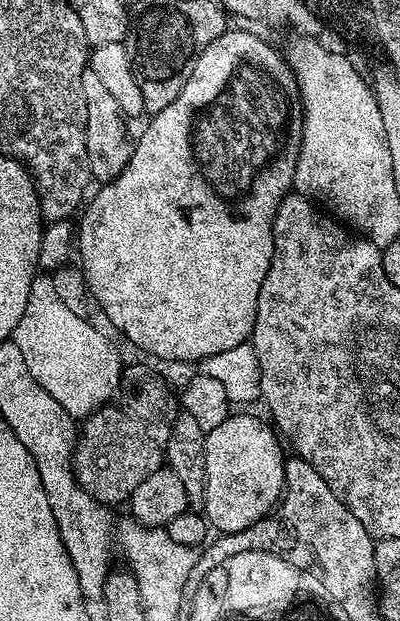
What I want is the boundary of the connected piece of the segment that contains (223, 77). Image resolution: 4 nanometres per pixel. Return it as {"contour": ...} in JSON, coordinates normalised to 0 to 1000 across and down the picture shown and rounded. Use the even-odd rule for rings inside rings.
{"contour":[[[565,45],[558,56],[548,56],[510,79],[503,90],[483,101],[483,110],[473,114],[473,126],[463,130],[463,138],[448,147],[448,153],[438,153],[433,166],[418,166],[418,172],[408,172],[408,179],[380,184],[373,203],[353,214],[353,222],[340,222],[333,235],[333,248],[318,262],[313,274],[300,279],[285,291],[260,293],[250,300],[253,306],[243,312],[220,319],[218,329],[210,332],[213,345],[203,349],[203,369],[190,370],[188,395],[203,399],[203,433],[213,438],[213,459],[223,464],[228,477],[243,481],[243,491],[263,502],[263,510],[335,556],[343,562],[355,562],[363,568],[375,568],[383,575],[395,575],[403,581],[493,581],[510,583],[515,575],[528,572],[548,572],[548,565],[578,565],[578,559],[598,559],[615,554],[630,544],[633,528],[638,527],[638,507],[643,506],[643,490],[648,488],[648,462],[658,462],[658,449],[668,443],[668,436],[683,422],[683,354],[693,345],[693,335],[708,319],[720,317],[733,304],[733,283],[738,282],[738,269],[748,256],[748,243],[753,242],[753,198],[758,193],[758,177],[753,172],[753,148],[743,138],[743,124],[733,118],[733,110],[723,106],[720,97],[683,72],[670,72],[653,60],[640,60],[633,53],[620,53],[613,47]]]}

